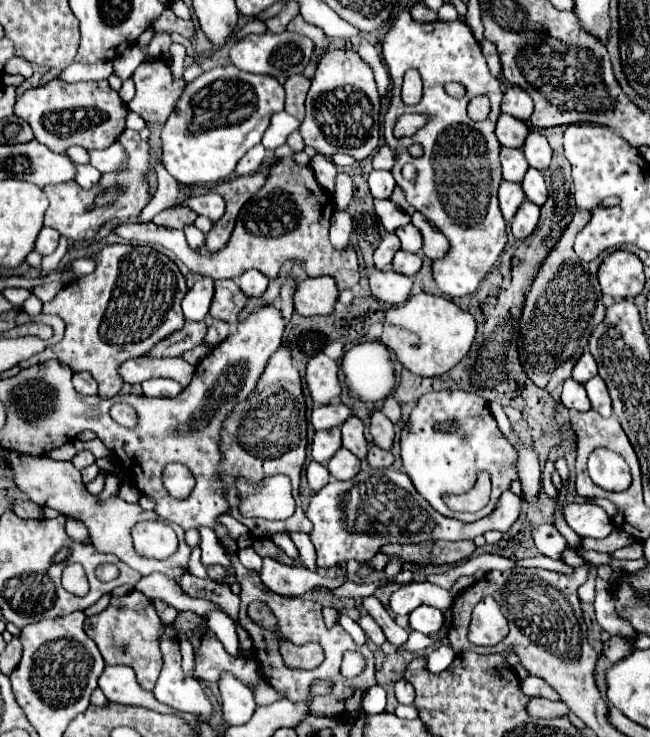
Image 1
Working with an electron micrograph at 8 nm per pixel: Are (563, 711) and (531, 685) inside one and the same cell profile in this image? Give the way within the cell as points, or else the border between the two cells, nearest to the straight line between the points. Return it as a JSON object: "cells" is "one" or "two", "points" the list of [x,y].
{"cells":"two","points":[[531,697],[536,695],[542,695],[543,697],[546,696],[547,699],[552,699],[553,701],[561,700]]}

